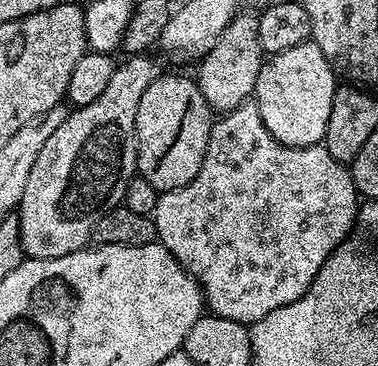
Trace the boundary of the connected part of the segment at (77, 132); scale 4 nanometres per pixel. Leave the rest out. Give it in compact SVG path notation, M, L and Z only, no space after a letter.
M130 55L127 60L120 61L107 90L103 90L95 102L82 108L73 108L59 130L47 138L43 150L39 150L39 158L35 158L35 166L31 166L31 174L27 177L27 186L23 186L23 198L16 213L21 250L26 257L46 260L78 252L92 241L95 222L99 222L99 218L103 218L103 214L111 209L122 207L127 186L137 172L135 118L139 110L139 98L143 98L143 90L147 90L147 86L151 86L151 82L155 82L159 75L157 64L151 56Z

